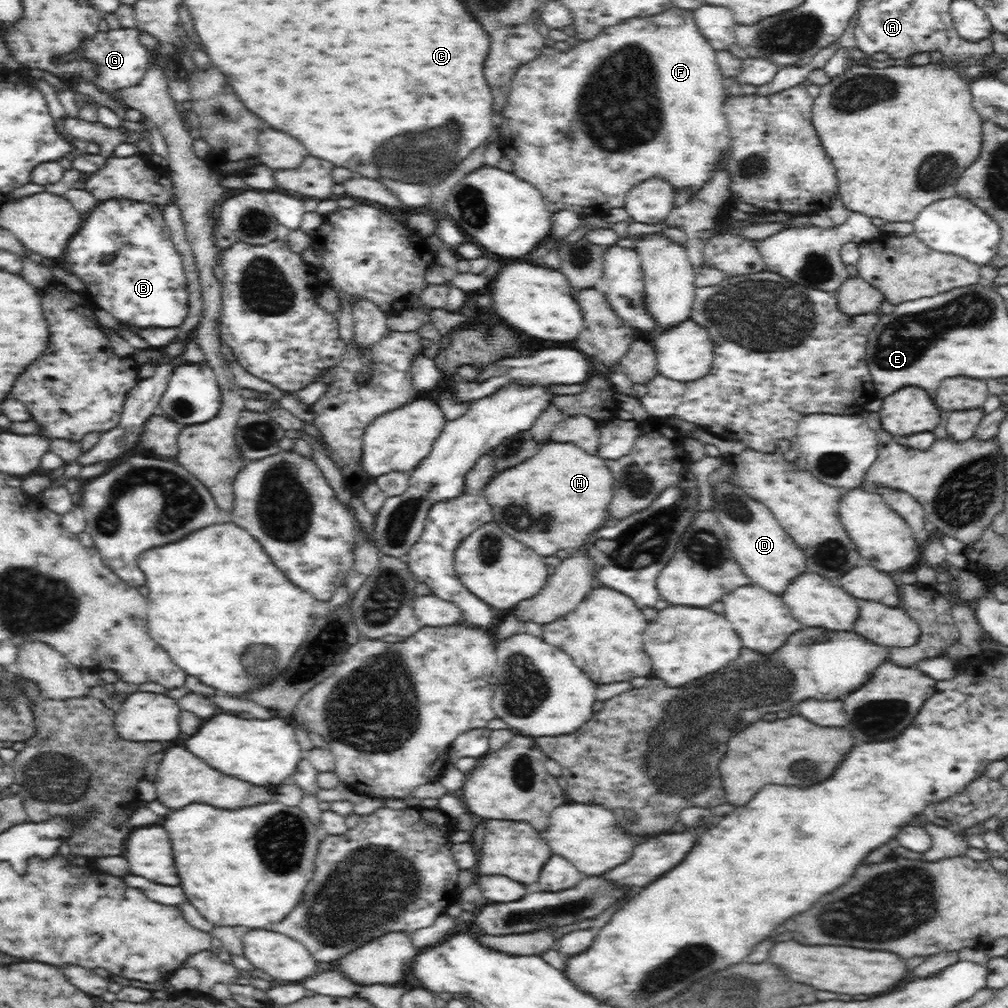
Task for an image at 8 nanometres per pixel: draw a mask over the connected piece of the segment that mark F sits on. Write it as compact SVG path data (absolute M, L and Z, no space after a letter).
M676 8L648 18L636 17L625 20L622 24L608 27L606 32L598 34L592 40L586 40L586 42L582 40L578 46L568 48L565 52L556 52L554 48L543 48L536 59L516 70L514 76L516 82L511 82L508 106L506 106L504 122L502 123L504 124L504 130L501 131L502 134L510 136L508 138L509 142L512 142L510 148L514 152L518 152L518 156L522 156L522 158L512 156L512 160L510 160L512 162L512 172L516 176L524 178L526 182L532 182L544 194L544 202L552 204L548 208L552 212L572 210L572 212L582 214L582 216L588 216L588 214L604 215L612 208L624 207L627 194L635 186L654 179L666 182L666 185L672 187L674 194L676 192L686 192L686 194L690 194L689 198L694 198L696 192L701 193L705 184L713 179L718 160L721 159L723 152L731 146L729 124L723 111L724 103L728 97L725 95L725 88L722 85L724 76L716 62L717 51L700 34L692 12L676 10Z

